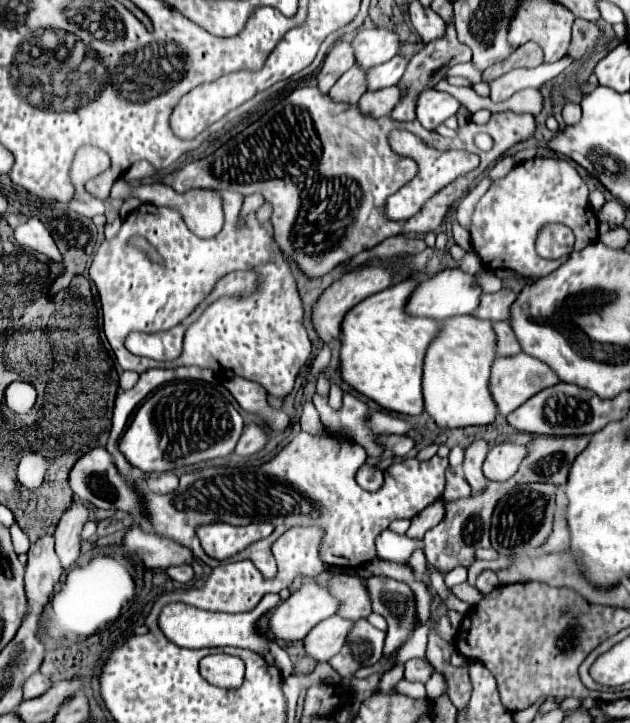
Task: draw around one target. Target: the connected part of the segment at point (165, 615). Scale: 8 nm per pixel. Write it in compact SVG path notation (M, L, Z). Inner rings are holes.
M267 593L259 605L253 611L247 613L221 613L221 611L205 611L190 605L174 602L167 604L161 615L159 615L159 623L161 623L161 631L165 631L167 639L171 639L173 643L177 643L179 647L187 647L187 649L203 649L203 647L223 647L223 645L231 645L231 647L247 647L251 651L255 651L257 655L263 655L263 659L277 667L281 671L283 677L289 677L295 673L295 665L291 663L289 655L285 649L281 649L277 643L269 641L267 637L261 637L257 633L257 619L261 619L267 611L271 611L273 607L277 607L279 603L279 595L277 593Z

